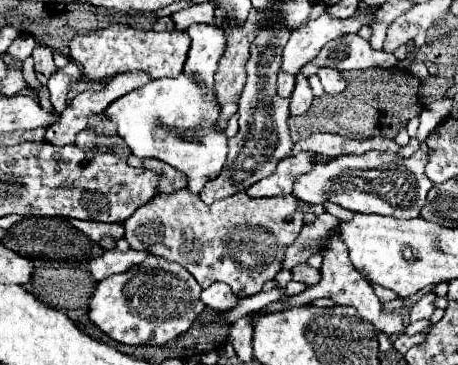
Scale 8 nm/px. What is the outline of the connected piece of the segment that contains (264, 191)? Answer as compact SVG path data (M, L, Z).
M298 153L294 157L282 159L282 163L278 163L274 175L270 175L270 177L258 181L256 185L252 185L246 191L246 195L256 199L256 197L278 197L278 195L292 193L294 179L314 167L312 157L314 157L312 153Z

